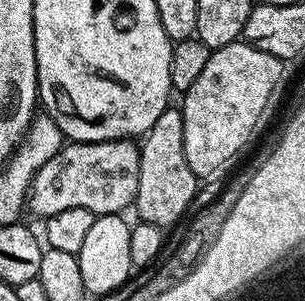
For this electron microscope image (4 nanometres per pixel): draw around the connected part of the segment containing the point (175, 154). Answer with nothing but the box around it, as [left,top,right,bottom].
[135,108,199,228]

